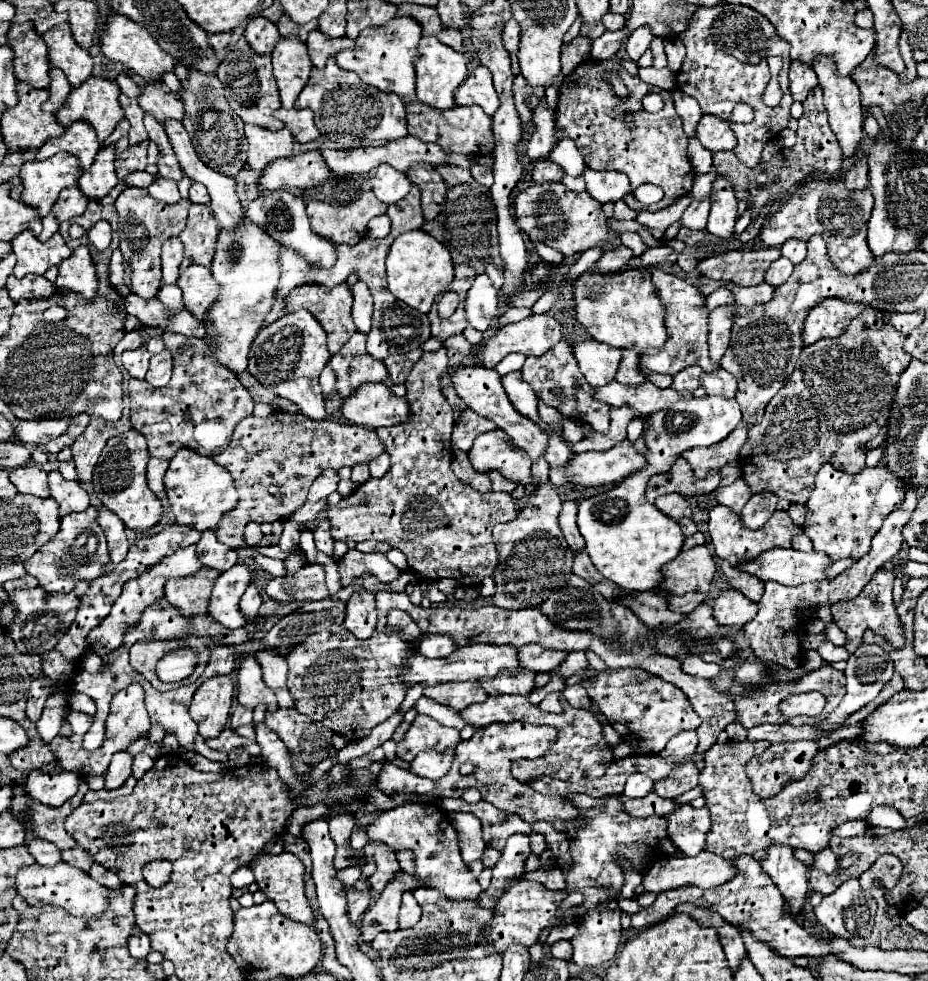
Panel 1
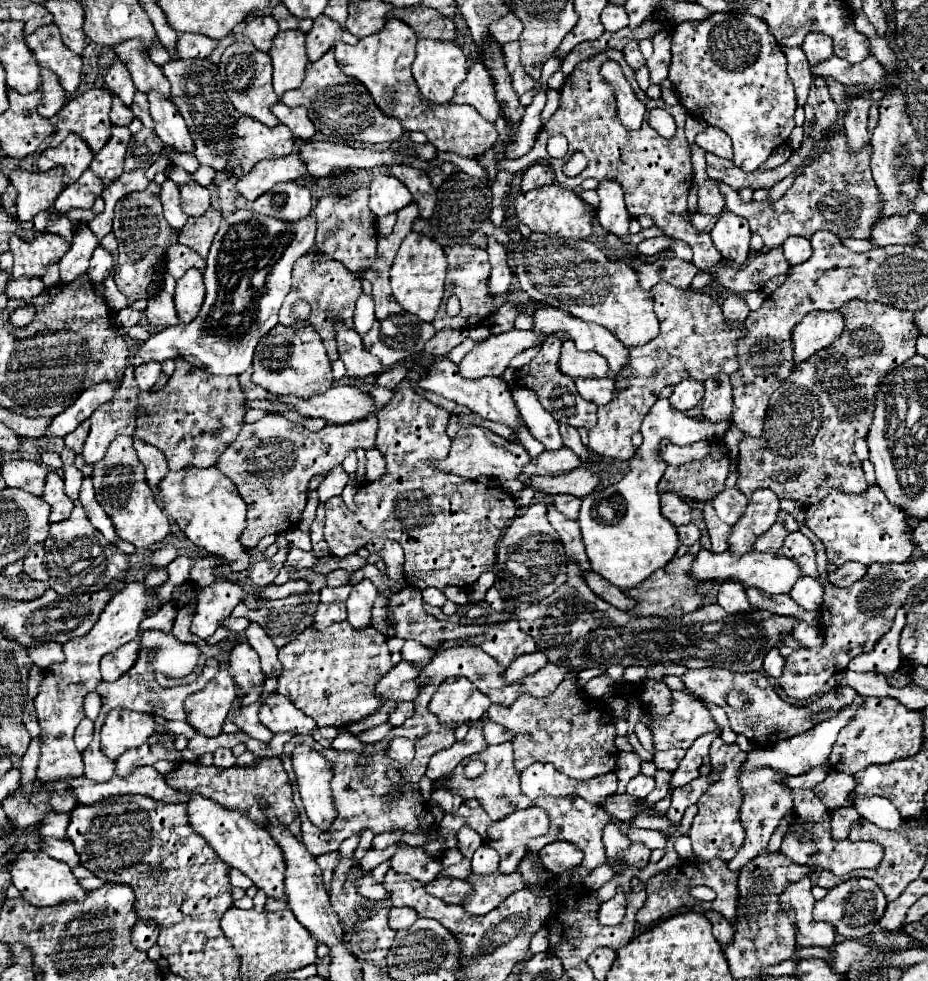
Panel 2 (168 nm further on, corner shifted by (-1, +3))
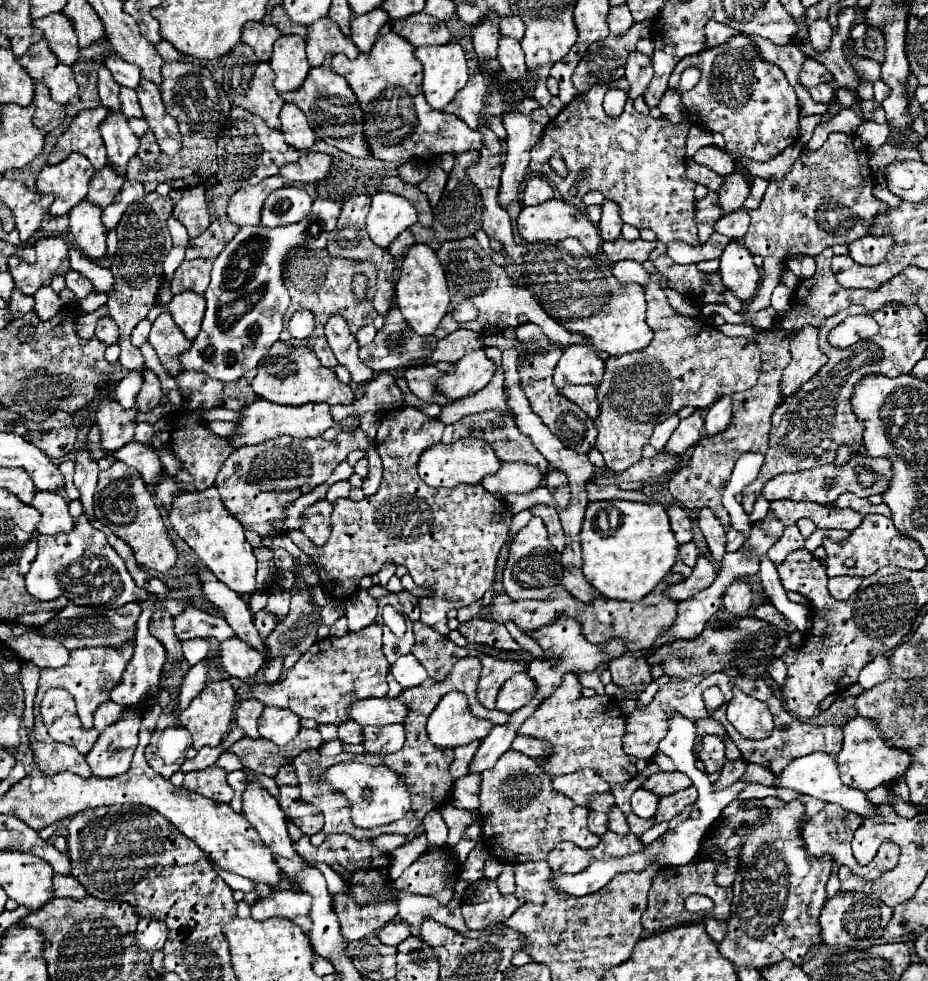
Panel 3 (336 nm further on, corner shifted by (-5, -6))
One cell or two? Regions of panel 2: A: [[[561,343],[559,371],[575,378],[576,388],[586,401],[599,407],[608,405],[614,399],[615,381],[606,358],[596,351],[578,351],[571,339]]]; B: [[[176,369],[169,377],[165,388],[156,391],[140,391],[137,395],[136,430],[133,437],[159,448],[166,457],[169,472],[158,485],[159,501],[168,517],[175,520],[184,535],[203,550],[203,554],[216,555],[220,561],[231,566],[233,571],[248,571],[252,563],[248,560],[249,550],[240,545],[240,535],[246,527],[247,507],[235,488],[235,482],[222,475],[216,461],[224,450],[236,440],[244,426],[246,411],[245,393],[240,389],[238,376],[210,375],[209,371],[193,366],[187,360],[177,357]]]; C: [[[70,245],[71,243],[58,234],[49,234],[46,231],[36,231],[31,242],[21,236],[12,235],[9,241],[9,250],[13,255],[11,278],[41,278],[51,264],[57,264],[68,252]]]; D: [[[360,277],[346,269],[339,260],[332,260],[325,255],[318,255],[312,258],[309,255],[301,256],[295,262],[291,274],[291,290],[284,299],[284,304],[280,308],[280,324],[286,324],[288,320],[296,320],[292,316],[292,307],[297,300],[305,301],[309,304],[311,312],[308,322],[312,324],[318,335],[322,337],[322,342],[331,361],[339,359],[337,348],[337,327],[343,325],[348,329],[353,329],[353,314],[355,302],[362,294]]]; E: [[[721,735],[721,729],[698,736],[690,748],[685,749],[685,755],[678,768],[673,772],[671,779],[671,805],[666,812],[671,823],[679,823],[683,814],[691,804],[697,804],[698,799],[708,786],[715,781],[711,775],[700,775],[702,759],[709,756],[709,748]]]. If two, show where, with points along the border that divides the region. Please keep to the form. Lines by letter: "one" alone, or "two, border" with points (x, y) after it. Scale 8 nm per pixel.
A: two, border (609, 376), (577, 377), (575, 379)
B: two, border (214, 465), (207, 467), (186, 466), (169, 471)
C: one
D: one
E: two, border (700, 775), (688, 783), (672, 789)

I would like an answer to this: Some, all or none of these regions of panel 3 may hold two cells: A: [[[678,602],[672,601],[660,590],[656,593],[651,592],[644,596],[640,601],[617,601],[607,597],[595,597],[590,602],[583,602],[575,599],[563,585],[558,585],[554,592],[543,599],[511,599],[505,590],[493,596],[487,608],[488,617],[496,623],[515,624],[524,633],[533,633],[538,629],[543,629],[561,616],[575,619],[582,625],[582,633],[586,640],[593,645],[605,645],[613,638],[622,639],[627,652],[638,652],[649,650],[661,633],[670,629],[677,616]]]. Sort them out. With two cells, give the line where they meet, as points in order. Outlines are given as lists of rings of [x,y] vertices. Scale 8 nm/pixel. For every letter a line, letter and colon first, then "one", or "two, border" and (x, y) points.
A: one

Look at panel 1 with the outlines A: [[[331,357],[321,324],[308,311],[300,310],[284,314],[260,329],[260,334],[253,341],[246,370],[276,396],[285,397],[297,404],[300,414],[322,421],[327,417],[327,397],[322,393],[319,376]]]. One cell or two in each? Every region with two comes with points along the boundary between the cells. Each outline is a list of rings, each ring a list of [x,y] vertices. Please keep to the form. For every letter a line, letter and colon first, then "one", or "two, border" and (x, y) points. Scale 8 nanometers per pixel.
A: one

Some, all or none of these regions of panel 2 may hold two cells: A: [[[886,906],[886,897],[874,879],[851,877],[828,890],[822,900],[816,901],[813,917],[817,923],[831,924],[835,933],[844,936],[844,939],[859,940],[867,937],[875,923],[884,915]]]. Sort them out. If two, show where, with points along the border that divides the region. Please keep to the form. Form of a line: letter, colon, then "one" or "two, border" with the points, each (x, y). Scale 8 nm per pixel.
A: one

